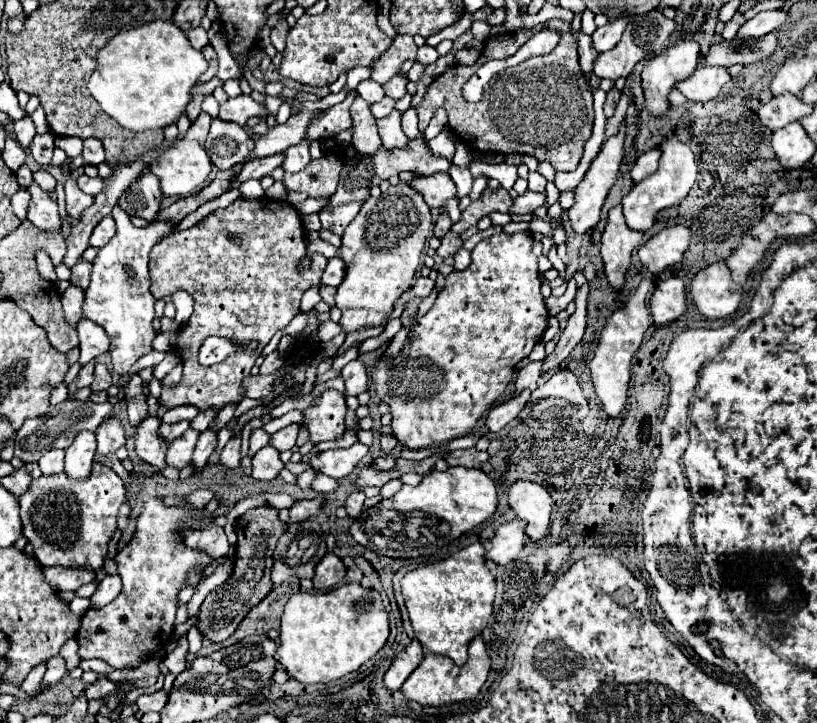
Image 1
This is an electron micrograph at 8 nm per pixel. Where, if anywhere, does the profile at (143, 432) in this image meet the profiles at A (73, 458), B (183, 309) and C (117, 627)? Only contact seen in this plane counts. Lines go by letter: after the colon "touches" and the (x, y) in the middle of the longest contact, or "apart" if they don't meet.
A: apart
B: apart
C: apart

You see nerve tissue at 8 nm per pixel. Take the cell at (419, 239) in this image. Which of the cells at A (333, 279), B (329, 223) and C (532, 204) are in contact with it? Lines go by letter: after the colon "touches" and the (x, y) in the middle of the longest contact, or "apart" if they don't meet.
A: touches (344, 269)
B: touches (352, 219)
C: apart

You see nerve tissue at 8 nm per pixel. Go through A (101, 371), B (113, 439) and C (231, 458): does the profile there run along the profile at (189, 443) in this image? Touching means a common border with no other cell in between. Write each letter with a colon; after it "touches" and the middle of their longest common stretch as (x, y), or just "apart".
A: apart
B: apart
C: apart

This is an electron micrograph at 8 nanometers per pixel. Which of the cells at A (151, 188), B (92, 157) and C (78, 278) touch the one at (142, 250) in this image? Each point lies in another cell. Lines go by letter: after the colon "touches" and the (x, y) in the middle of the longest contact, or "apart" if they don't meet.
A: touches (123, 210)
B: apart
C: touches (89, 275)

